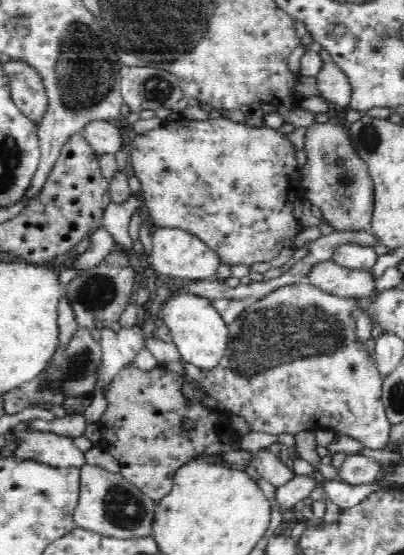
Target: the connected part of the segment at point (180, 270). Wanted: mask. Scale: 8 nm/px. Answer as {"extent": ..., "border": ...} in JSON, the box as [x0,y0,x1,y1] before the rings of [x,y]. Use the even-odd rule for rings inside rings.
{"extent":[151,227,219,280],"border":[[[156,227],[151,231],[151,267],[167,278],[215,280],[219,261],[215,253],[196,236],[180,228]]]}

